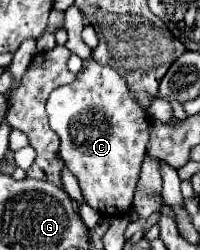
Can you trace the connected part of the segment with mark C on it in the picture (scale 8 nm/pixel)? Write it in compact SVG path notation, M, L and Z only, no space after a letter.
M89 56L73 84L51 92L47 116L53 132L61 138L59 154L77 178L85 202L107 218L127 216L141 164L147 156L151 122L149 114L135 102L123 76Z

